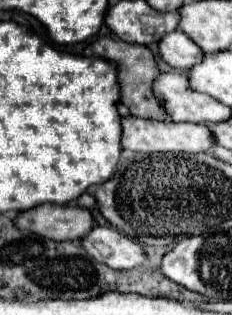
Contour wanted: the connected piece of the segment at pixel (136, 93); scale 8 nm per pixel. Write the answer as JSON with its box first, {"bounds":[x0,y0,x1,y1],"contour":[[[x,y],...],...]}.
{"bounds":[84,37,170,121],"contour":[[[98,37],[96,41],[92,41],[84,49],[84,55],[100,55],[104,59],[110,59],[110,61],[118,63],[118,79],[120,79],[120,87],[122,87],[122,103],[130,109],[130,113],[134,117],[170,121],[170,115],[166,113],[166,109],[160,105],[160,101],[152,93],[152,83],[160,75],[160,71],[158,71],[154,53],[148,47],[126,43],[126,41],[116,39],[116,37]]]}

